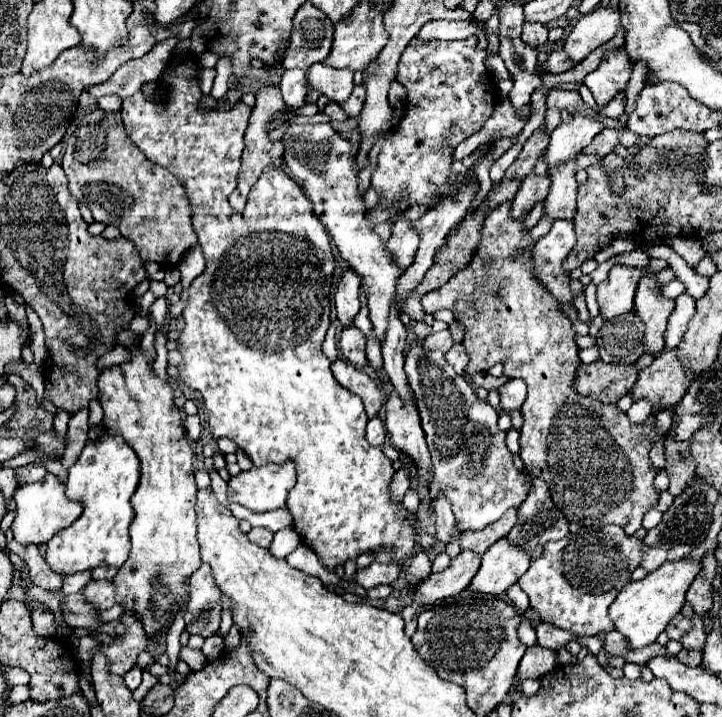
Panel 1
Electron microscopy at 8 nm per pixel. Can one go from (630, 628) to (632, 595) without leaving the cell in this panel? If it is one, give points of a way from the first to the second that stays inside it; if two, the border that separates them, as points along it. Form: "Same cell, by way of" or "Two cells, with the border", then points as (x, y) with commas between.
Same cell, by way of (628, 612)

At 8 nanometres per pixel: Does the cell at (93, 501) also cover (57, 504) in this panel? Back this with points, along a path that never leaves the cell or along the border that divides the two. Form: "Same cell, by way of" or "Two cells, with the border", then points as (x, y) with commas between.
Two cells, with the border (58, 532), (65, 530), (76, 519), (79, 519), (83, 511), (83, 503), (81, 501), (67, 498), (65, 483)

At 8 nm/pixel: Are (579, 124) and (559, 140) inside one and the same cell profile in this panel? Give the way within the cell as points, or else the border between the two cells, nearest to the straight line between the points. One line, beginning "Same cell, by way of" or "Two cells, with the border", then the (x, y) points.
Same cell, by way of (568, 130)

